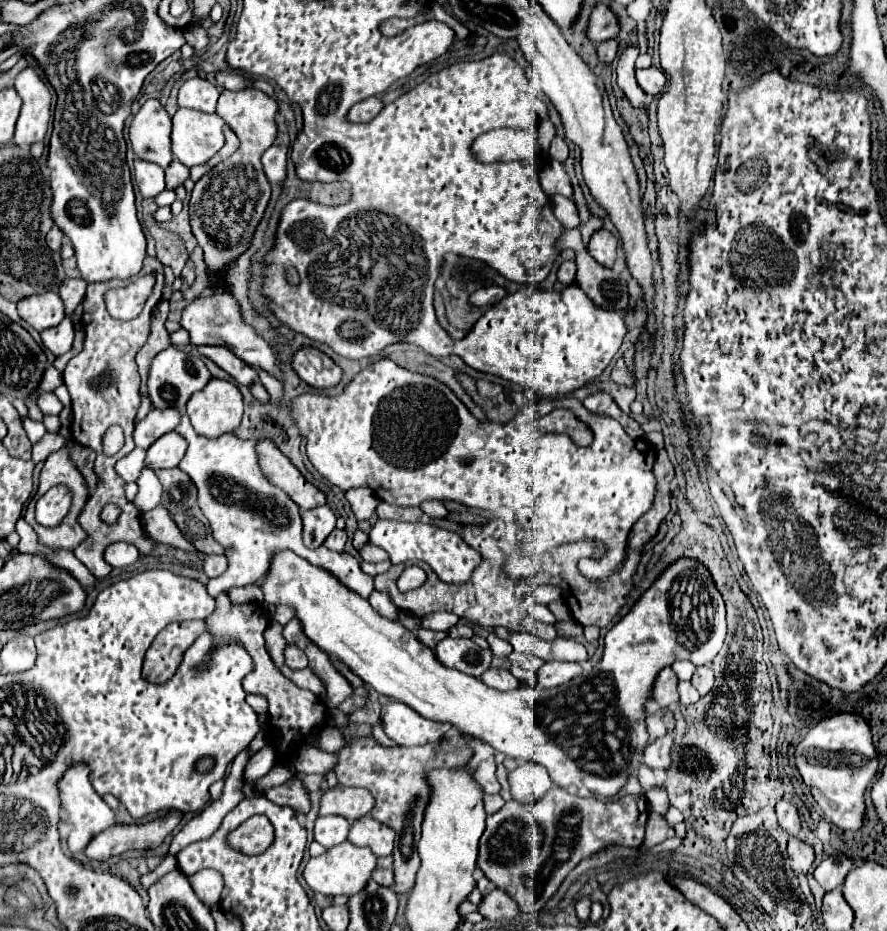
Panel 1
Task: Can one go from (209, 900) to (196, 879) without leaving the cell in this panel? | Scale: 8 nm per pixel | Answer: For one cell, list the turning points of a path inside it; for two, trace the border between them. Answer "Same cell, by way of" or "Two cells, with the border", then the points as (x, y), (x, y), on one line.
Same cell, by way of (205, 890)

